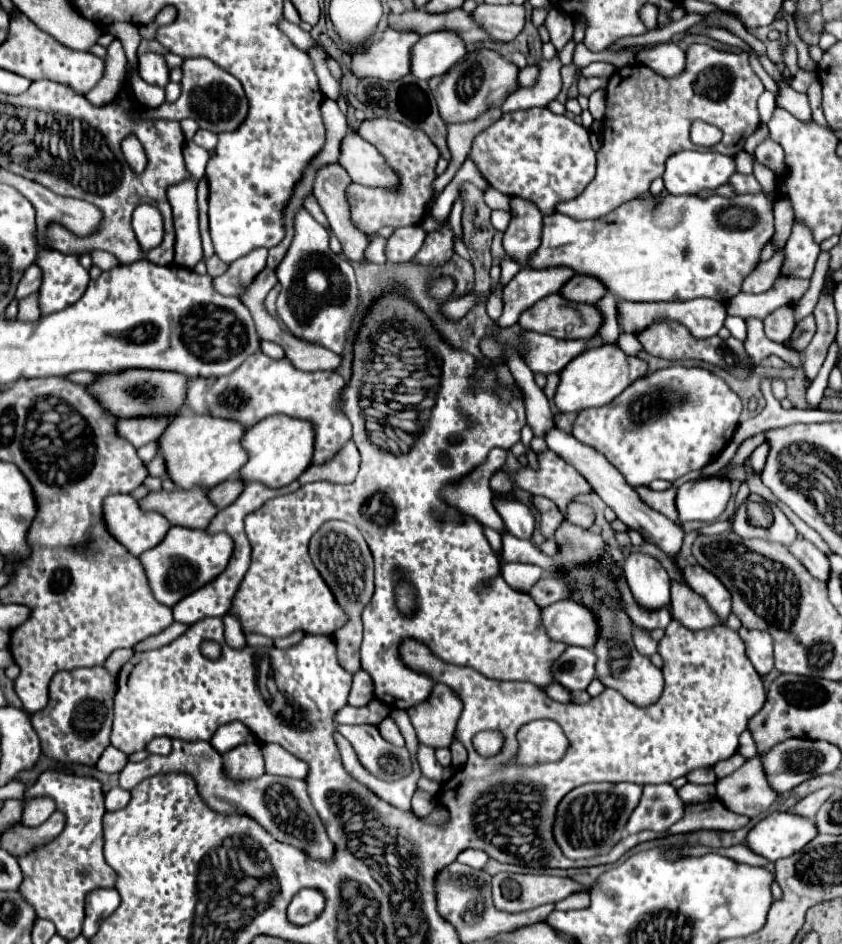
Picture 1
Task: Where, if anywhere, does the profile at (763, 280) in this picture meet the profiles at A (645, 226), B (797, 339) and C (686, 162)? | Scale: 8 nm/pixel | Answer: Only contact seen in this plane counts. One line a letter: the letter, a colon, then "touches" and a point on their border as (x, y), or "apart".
A: touches (747, 276)
B: apart
C: apart

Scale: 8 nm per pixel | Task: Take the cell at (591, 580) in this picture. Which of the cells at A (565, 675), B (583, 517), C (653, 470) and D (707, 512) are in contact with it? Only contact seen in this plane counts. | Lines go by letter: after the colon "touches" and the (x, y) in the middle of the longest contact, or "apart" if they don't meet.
A: touches (595, 663)
B: apart
C: apart
D: apart

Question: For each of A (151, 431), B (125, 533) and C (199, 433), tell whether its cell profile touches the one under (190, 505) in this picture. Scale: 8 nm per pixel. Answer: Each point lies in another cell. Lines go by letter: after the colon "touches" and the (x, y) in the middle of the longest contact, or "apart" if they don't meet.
A: apart
B: touches (156, 511)
C: touches (192, 488)

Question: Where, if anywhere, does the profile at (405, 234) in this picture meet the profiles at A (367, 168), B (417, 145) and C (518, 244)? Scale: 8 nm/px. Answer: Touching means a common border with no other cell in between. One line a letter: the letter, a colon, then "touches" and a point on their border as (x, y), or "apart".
A: apart
B: touches (407, 226)
C: apart

